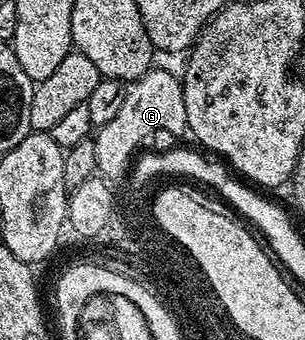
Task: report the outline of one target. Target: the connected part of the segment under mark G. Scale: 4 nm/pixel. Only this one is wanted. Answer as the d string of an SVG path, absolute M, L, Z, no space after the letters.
M152 69L146 71L140 79L127 87L125 102L121 105L121 110L113 116L113 121L109 121L103 127L94 132L93 138L97 149L96 168L98 174L108 181L123 179L128 170L133 166L133 160L142 151L166 151L178 144L182 135L186 136L187 118L185 117L185 97L183 96L183 84L180 76L171 71L158 71Z

